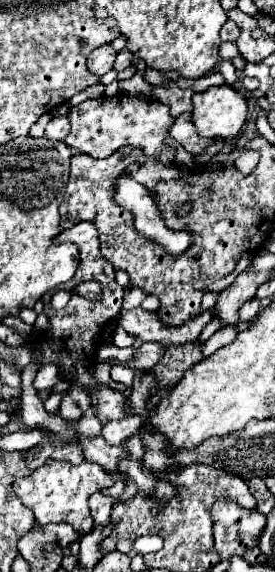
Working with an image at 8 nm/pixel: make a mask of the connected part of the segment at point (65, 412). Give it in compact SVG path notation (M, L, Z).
M64 393L64 397L62 397L62 403L60 403L58 413L60 413L64 419L78 419L78 417L82 415L82 411L78 409L78 405L76 405L66 393Z

